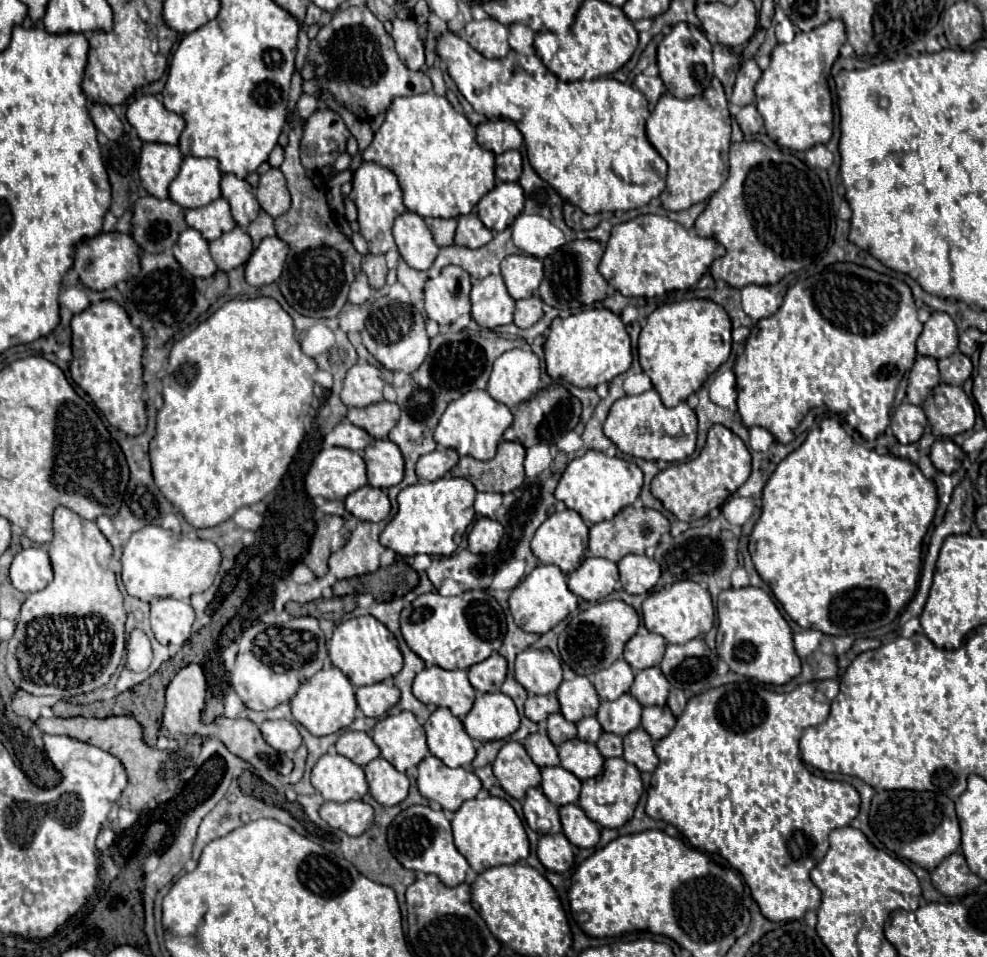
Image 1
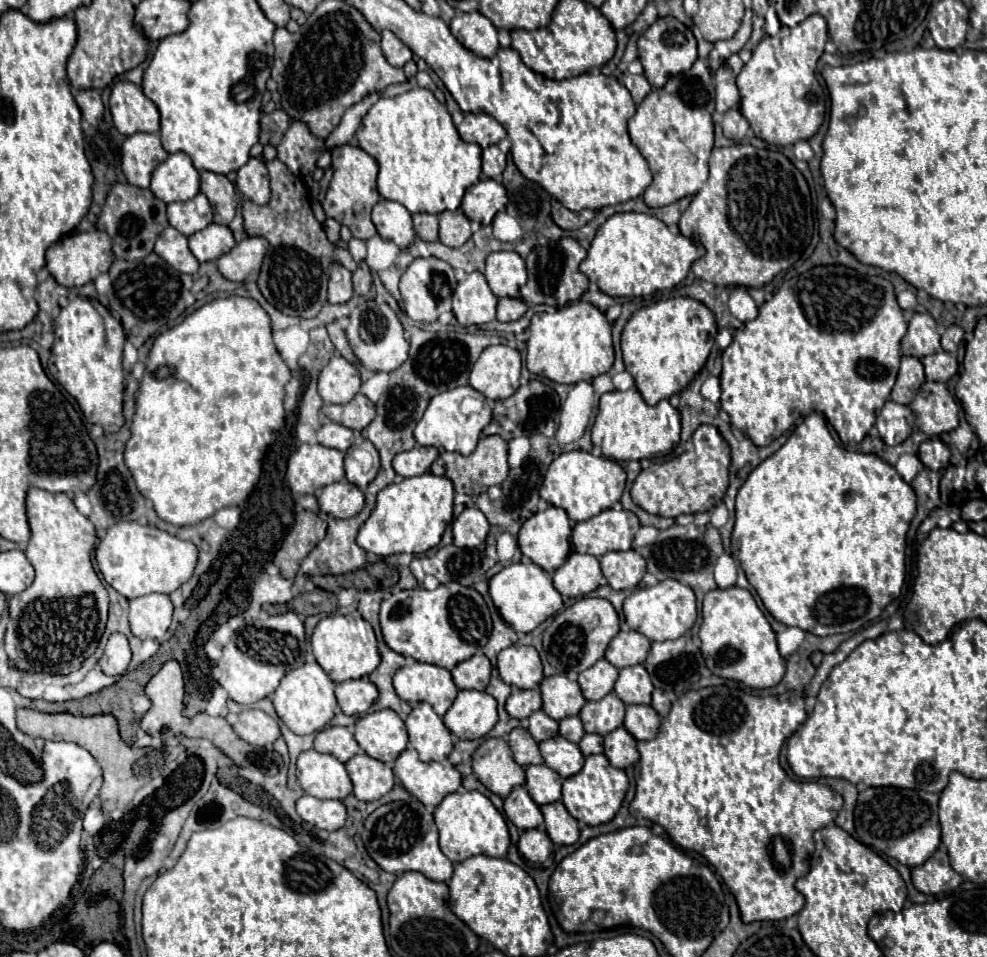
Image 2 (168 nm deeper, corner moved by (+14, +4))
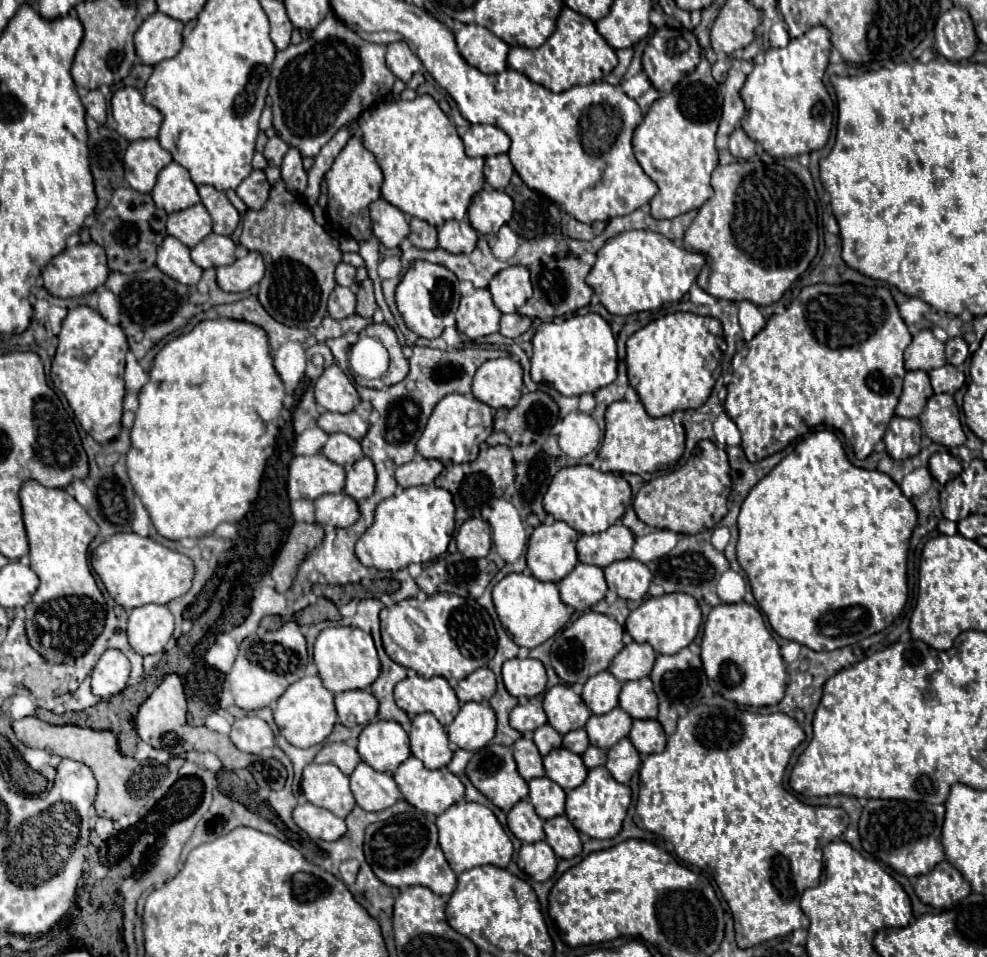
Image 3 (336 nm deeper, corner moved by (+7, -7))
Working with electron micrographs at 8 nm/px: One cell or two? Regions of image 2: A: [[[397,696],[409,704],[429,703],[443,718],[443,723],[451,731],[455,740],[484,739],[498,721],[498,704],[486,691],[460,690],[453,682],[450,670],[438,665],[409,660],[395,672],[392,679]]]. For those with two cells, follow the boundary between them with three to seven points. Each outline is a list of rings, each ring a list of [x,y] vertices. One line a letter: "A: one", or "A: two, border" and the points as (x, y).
A: two, border (459, 689), (452, 703), (442, 717)

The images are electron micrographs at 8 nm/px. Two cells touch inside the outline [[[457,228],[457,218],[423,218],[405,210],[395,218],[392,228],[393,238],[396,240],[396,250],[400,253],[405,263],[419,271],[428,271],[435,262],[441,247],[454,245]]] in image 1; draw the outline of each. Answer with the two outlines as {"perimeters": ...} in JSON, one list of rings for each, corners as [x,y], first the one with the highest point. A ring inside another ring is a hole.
{"perimeters":[[[[405,210],[395,218],[392,235],[396,240],[396,250],[409,267],[423,272],[429,270],[440,247],[423,217]]],[[[424,218],[424,222],[433,234],[437,246],[441,248],[454,245],[457,218]]]]}

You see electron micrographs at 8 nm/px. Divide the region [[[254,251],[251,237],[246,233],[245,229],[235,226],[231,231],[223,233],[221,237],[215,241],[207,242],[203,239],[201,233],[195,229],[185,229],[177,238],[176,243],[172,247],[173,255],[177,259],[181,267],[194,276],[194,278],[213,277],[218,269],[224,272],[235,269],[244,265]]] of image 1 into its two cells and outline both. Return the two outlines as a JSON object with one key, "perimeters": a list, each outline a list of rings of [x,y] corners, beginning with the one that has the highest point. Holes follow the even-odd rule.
{"perimeters":[[[[238,226],[208,242],[208,245],[213,261],[224,272],[244,265],[254,251],[251,237]]],[[[185,229],[172,247],[173,255],[181,267],[194,278],[213,277],[218,271],[207,240],[195,229]]]]}

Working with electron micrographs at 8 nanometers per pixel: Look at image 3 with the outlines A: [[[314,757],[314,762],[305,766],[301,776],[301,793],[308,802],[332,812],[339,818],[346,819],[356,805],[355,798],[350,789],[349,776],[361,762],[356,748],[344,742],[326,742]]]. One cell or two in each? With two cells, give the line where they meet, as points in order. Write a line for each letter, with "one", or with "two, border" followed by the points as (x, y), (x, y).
A: two, border (314, 762), (332, 763), (348, 776)

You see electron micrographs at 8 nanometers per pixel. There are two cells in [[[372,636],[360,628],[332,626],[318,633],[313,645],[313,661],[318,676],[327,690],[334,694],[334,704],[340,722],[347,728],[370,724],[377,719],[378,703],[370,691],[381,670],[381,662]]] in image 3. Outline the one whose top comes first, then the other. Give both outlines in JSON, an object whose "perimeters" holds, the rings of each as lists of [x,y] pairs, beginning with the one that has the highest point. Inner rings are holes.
{"perimeters":[[[[332,626],[318,633],[312,656],[322,684],[335,695],[345,690],[370,689],[381,670],[376,650],[374,640],[368,632],[350,626]]],[[[369,688],[335,694],[334,704],[340,722],[347,728],[370,724],[377,719],[378,703]]]]}

